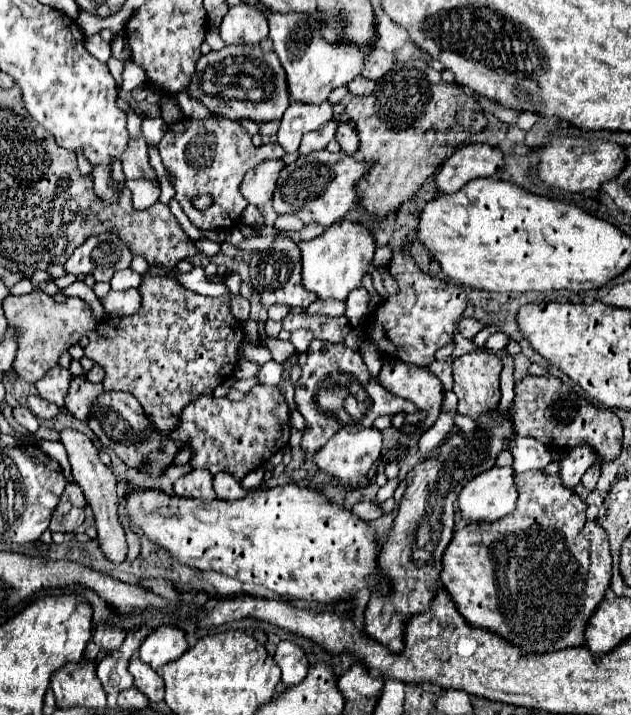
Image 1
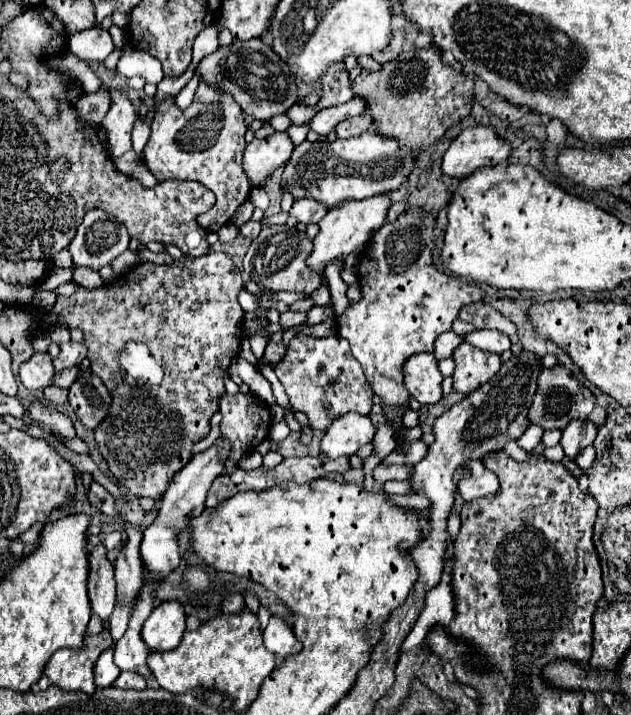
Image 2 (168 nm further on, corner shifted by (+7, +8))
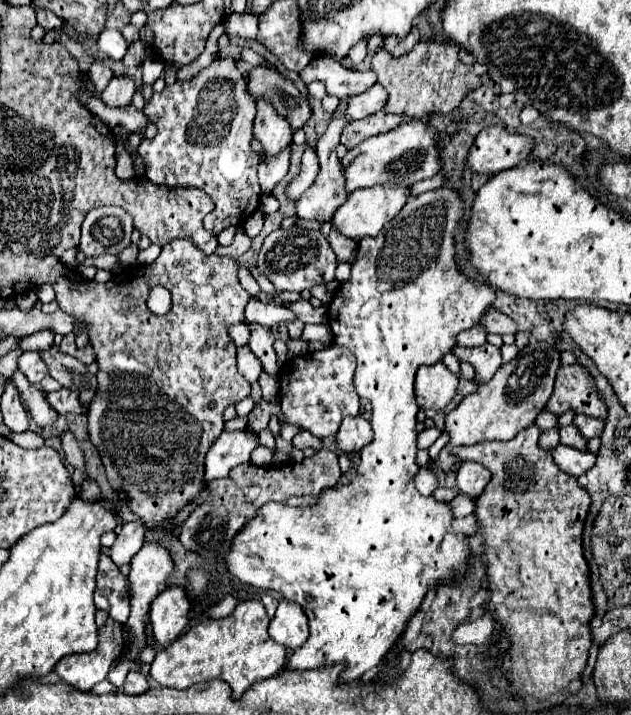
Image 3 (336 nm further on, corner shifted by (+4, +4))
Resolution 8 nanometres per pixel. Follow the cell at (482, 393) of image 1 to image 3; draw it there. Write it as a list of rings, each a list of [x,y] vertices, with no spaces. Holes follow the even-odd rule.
[[[484,343],[480,347],[458,347],[458,345],[454,345],[452,353],[460,361],[466,361],[466,363],[474,365],[474,369],[476,369],[476,381],[478,383],[484,383],[484,381],[492,379],[492,375],[502,365],[500,349],[490,345],[490,343]]]

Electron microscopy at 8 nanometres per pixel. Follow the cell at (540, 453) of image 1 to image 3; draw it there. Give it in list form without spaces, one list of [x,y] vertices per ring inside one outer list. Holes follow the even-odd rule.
[[[540,411],[538,413],[538,419],[536,419],[536,425],[542,429],[542,431],[546,431],[546,429],[552,429],[552,427],[556,427],[558,425],[558,415],[550,415],[550,411]]]

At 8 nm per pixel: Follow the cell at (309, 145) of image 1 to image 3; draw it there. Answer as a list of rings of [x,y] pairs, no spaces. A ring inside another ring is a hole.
[[[380,83],[372,85],[370,89],[366,89],[364,93],[360,95],[354,95],[348,103],[348,111],[346,115],[356,121],[356,119],[364,119],[366,115],[372,115],[372,113],[378,113],[384,109],[386,105],[386,99],[388,99],[388,93],[384,87],[380,87]]]

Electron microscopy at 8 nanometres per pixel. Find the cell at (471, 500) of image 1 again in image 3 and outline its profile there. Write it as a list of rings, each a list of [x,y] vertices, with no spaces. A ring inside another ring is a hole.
[[[464,461],[456,469],[456,485],[470,497],[480,497],[490,481],[490,471],[476,461]]]

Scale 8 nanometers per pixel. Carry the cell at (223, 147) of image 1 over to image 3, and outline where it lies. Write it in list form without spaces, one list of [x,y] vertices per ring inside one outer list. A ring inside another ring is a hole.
[[[218,55],[190,81],[176,81],[174,85],[166,85],[160,93],[154,93],[152,99],[144,105],[144,115],[158,129],[154,139],[144,139],[138,147],[138,153],[146,163],[146,177],[152,183],[166,187],[202,189],[214,201],[214,211],[208,213],[202,221],[206,231],[218,235],[230,225],[242,225],[258,209],[260,187],[256,169],[260,163],[260,155],[250,147],[254,139],[252,121],[256,115],[256,107],[252,95],[246,93],[246,75],[238,71],[232,55]]]

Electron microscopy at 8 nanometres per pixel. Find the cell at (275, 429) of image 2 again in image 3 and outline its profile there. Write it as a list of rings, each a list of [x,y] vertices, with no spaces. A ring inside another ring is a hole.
[[[262,398],[248,415],[249,427],[256,433],[259,433],[268,427],[272,415],[276,415],[282,419],[283,415],[279,403],[270,403]]]

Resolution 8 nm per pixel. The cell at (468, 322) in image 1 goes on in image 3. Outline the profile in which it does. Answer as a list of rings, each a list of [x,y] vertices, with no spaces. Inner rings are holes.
[[[490,307],[490,309],[486,311],[486,315],[482,317],[482,323],[484,323],[484,327],[486,327],[488,333],[504,335],[504,333],[516,333],[516,331],[518,331],[516,323],[514,323],[508,315],[496,311],[494,307]]]

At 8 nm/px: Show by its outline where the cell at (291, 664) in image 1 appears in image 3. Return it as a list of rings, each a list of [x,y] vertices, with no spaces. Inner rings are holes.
[[[282,599],[274,619],[270,621],[268,633],[270,633],[272,641],[276,641],[288,649],[298,649],[308,639],[306,613],[296,603]]]

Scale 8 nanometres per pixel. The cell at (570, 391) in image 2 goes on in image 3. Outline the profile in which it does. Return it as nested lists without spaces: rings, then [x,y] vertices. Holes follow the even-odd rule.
[[[580,363],[562,365],[558,369],[554,393],[546,409],[556,415],[562,415],[566,409],[574,409],[576,413],[584,413],[596,419],[606,419],[608,415],[606,403],[594,387],[594,379]]]

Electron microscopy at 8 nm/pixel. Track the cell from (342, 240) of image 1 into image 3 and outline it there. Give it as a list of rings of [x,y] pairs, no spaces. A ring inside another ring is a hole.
[[[370,187],[370,189],[358,189],[352,191],[346,199],[346,203],[336,211],[334,215],[334,223],[338,227],[338,231],[354,241],[364,239],[366,235],[378,235],[380,229],[396,215],[400,213],[400,209],[406,205],[410,195],[410,187]]]

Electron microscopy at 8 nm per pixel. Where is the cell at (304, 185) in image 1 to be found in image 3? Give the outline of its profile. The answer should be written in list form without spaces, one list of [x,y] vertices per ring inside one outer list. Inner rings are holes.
[[[410,119],[406,123],[400,123],[390,133],[364,139],[358,147],[348,151],[348,155],[342,159],[342,165],[344,165],[344,175],[348,179],[346,183],[348,191],[360,187],[372,187],[376,183],[408,187],[422,179],[430,179],[438,171],[442,171],[436,129],[420,119]]]

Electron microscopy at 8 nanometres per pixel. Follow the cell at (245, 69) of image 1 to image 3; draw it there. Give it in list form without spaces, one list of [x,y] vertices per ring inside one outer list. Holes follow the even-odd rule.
[[[256,67],[248,75],[248,91],[254,99],[266,99],[274,109],[290,121],[292,133],[306,125],[312,115],[308,101],[296,89],[296,85],[284,79],[274,67]]]

